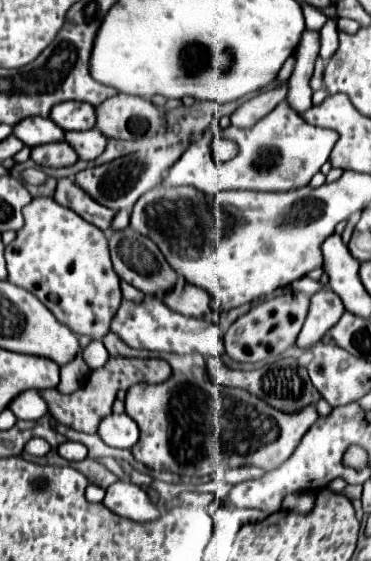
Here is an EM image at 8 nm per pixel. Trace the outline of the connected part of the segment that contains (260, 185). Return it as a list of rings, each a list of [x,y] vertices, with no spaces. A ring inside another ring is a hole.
[[[287,100],[279,102],[271,114],[261,118],[249,130],[225,128],[223,136],[233,140],[239,146],[239,152],[229,162],[215,162],[211,152],[211,140],[215,130],[203,134],[203,138],[195,140],[183,156],[167,170],[163,184],[177,186],[193,186],[205,194],[219,194],[223,190],[267,190],[267,192],[285,192],[301,186],[307,186],[309,180],[319,172],[319,168],[329,160],[333,146],[337,144],[337,132],[309,126],[309,122],[301,120],[301,114],[295,112]]]

